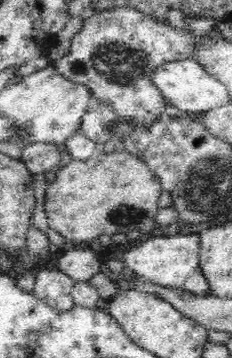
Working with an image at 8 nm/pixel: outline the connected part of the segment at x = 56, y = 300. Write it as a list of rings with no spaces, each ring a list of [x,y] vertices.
[[[45,268],[36,274],[34,294],[56,312],[68,312],[76,306],[73,299],[75,279],[63,269]]]

